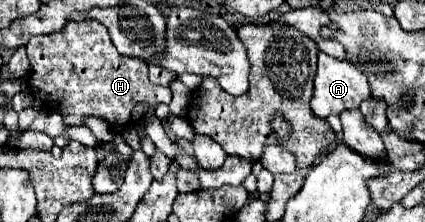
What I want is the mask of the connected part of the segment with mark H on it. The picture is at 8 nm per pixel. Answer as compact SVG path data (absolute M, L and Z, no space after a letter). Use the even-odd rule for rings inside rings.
M71 20L59 32L33 36L25 48L31 62L27 80L33 96L55 108L65 124L81 124L85 116L99 116L119 130L131 122L131 110L137 102L149 106L171 102L169 86L151 84L143 60L121 56L99 20Z

